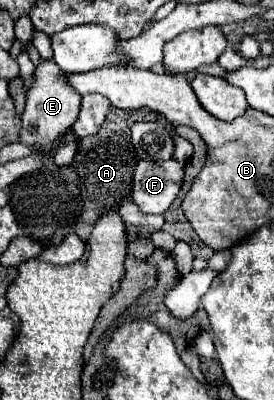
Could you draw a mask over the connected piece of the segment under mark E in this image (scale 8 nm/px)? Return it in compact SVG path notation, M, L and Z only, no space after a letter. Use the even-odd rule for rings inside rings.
M52 59L40 61L40 65L34 69L32 85L26 89L26 107L22 113L22 143L38 145L40 151L46 151L60 135L64 135L74 125L80 111L80 97L78 93L74 93L66 77L68 73L62 73L62 69L58 69Z

